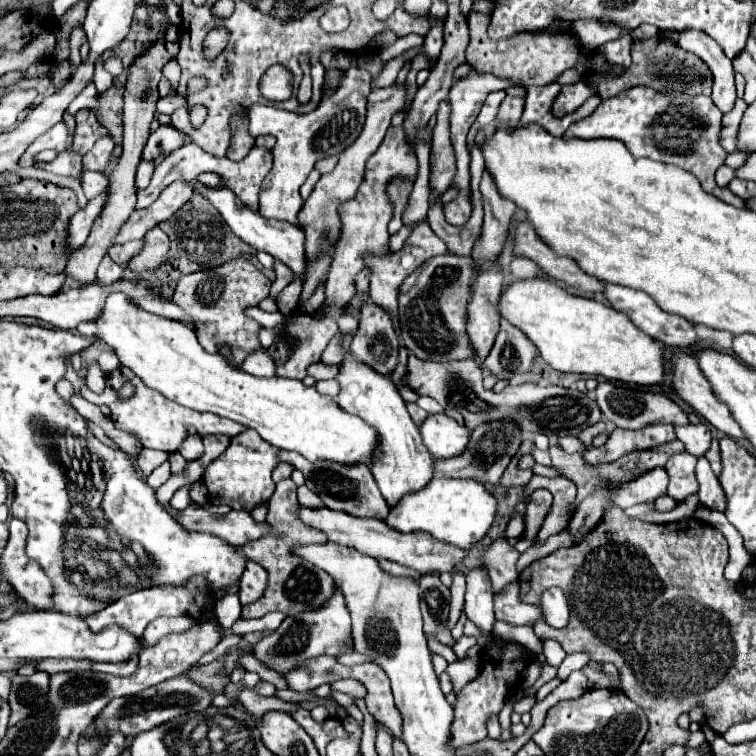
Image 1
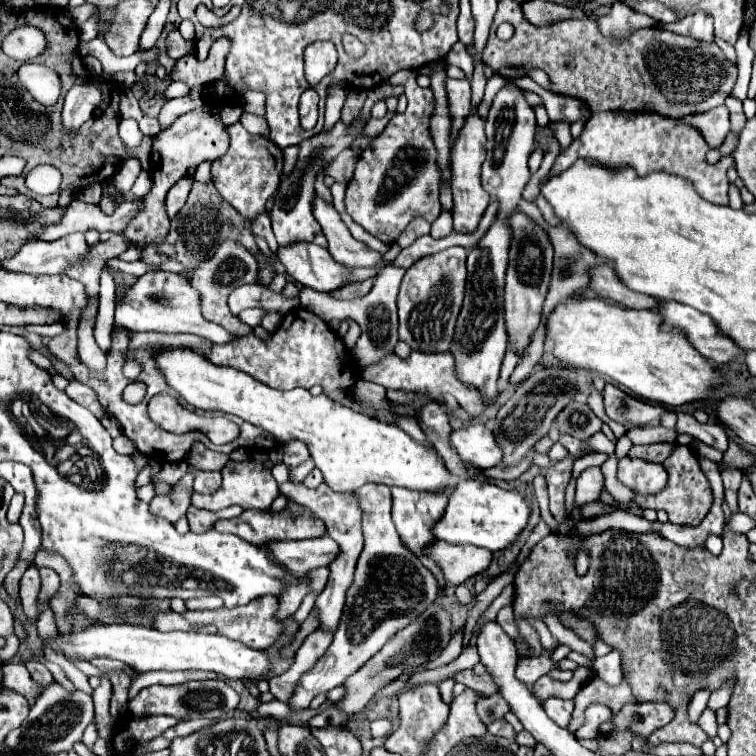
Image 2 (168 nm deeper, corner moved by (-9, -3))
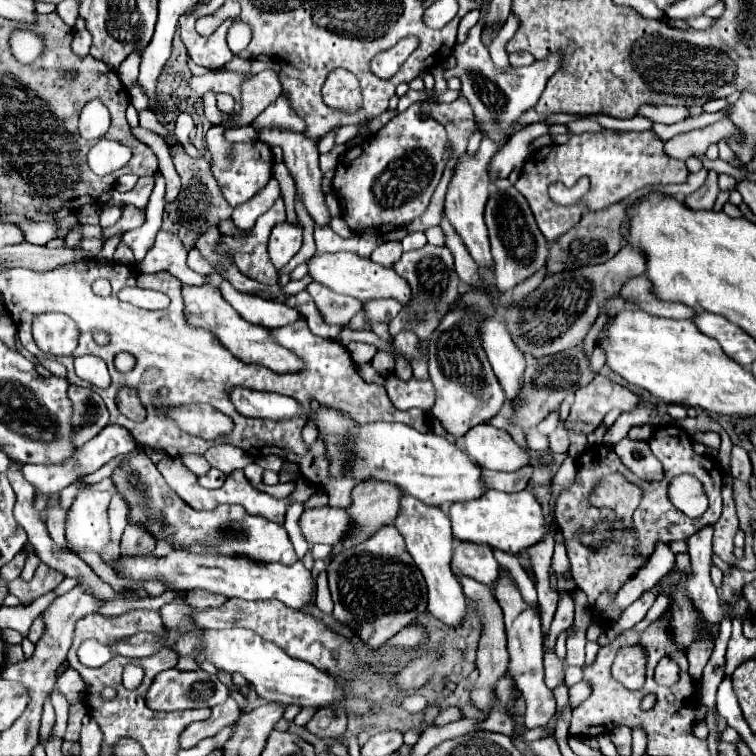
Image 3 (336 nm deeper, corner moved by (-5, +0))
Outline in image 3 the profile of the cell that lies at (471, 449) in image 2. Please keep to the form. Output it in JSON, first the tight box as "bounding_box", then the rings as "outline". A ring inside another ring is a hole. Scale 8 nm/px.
{"bounding_box":[464,423,532,471],"outline":[[[488,423],[476,425],[464,435],[468,455],[490,471],[518,471],[530,465],[532,455],[520,447],[512,435],[504,429],[496,429]]]}

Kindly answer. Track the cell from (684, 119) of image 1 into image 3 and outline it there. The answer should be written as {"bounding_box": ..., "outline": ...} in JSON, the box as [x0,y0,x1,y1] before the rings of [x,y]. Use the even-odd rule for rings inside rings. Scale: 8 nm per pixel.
{"bounding_box":[516,129,688,243],"outline":[[[604,129],[602,133],[582,133],[570,135],[568,143],[564,145],[548,145],[536,149],[528,155],[520,177],[516,181],[516,189],[528,199],[530,209],[536,217],[536,223],[546,237],[548,243],[556,241],[560,235],[570,231],[586,213],[602,211],[634,191],[648,187],[648,185],[666,185],[666,183],[684,183],[688,177],[688,169],[684,161],[676,161],[664,155],[664,141],[660,141],[652,131],[610,131]],[[580,177],[590,179],[588,193],[574,205],[562,207],[556,205],[548,197],[548,187],[556,181],[564,185],[574,185]]]}

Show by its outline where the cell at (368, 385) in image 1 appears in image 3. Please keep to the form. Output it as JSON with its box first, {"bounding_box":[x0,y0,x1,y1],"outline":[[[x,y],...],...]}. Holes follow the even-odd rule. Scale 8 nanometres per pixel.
{"bounding_box":[396,495,466,627],"outline":[[[404,495],[402,497],[402,511],[396,517],[396,529],[406,541],[408,553],[412,555],[416,567],[422,571],[428,587],[428,613],[434,615],[438,621],[446,623],[448,627],[460,627],[466,619],[466,597],[462,593],[462,587],[452,573],[450,561],[452,561],[452,531],[450,531],[450,519],[440,511],[424,505],[422,501],[416,501],[414,497]]]}

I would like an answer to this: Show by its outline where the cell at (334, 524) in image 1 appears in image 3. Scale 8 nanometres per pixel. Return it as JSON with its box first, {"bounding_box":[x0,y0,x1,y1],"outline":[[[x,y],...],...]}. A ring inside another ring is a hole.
{"bounding_box":[452,543,500,585],"outline":[[[458,543],[452,557],[452,569],[456,575],[464,573],[484,585],[492,585],[498,579],[500,565],[494,561],[494,553],[488,545]]]}

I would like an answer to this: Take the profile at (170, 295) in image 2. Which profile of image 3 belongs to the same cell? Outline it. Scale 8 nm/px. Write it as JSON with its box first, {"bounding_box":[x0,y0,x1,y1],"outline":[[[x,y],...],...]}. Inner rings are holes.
{"bounding_box":[182,285,306,373],"outline":[[[184,285],[182,287],[182,297],[184,297],[184,305],[186,305],[188,323],[212,331],[242,361],[260,363],[260,365],[264,365],[264,367],[268,367],[268,369],[272,369],[276,373],[298,373],[298,371],[302,371],[306,367],[300,357],[296,357],[292,351],[284,349],[280,343],[276,343],[272,339],[268,327],[248,323],[246,319],[242,319],[232,309],[232,305],[222,297],[218,287],[214,287],[214,285],[202,285],[202,287]]]}

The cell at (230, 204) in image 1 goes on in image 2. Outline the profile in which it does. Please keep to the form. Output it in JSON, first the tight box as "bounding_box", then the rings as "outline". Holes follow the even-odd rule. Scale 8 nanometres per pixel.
{"bounding_box":[278,242,350,292],"outline":[[[298,242],[280,246],[278,258],[296,282],[320,292],[342,288],[350,274],[348,268],[340,268],[340,264],[332,260],[330,252],[320,248],[318,244]]]}

